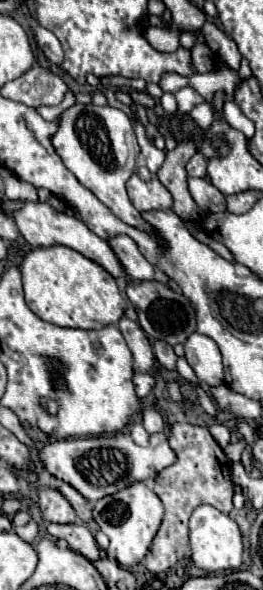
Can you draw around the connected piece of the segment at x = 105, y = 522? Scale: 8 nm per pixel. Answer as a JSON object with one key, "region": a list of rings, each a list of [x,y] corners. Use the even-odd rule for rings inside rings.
{"region":[[[133,483],[115,495],[99,499],[93,507],[93,519],[111,541],[107,555],[123,567],[133,567],[141,563],[149,551],[149,545],[163,519],[163,505],[161,499],[149,487],[145,487],[145,483]]]}

